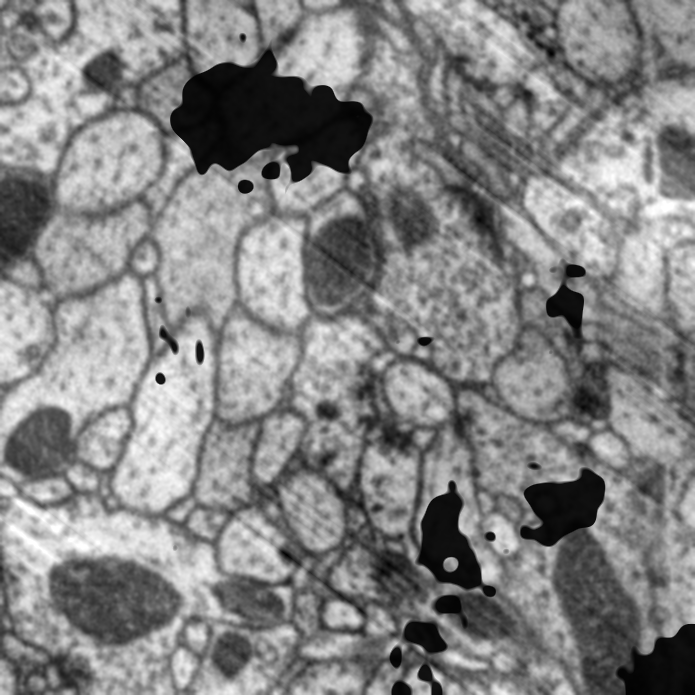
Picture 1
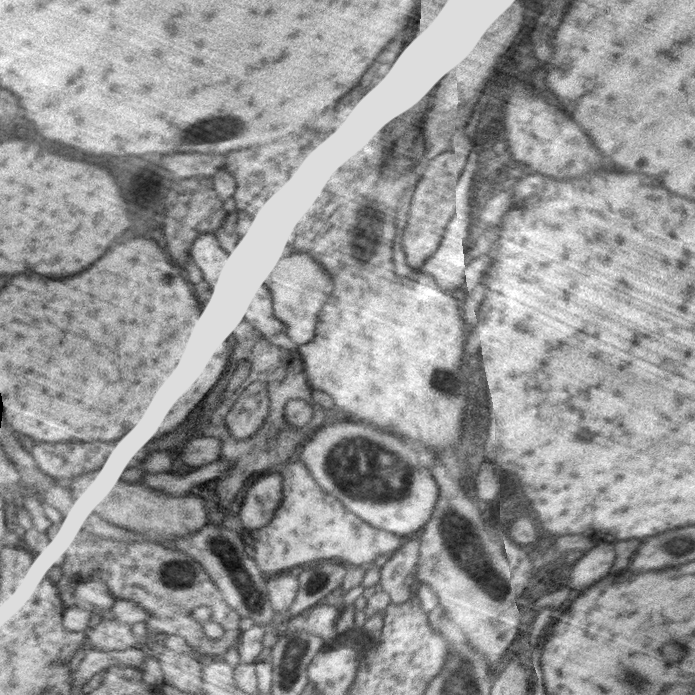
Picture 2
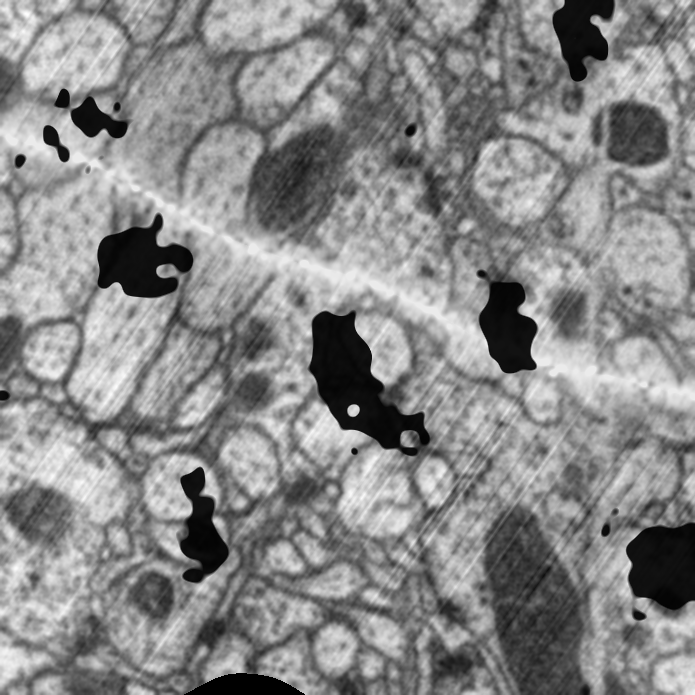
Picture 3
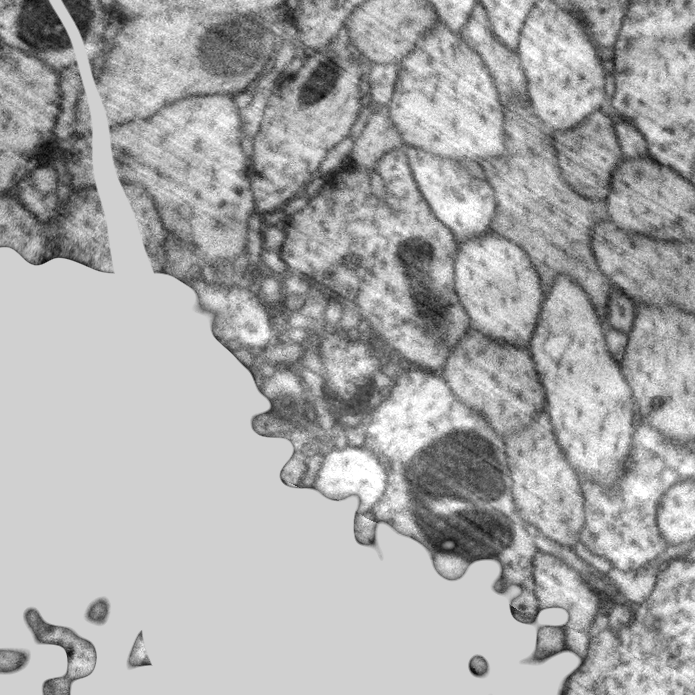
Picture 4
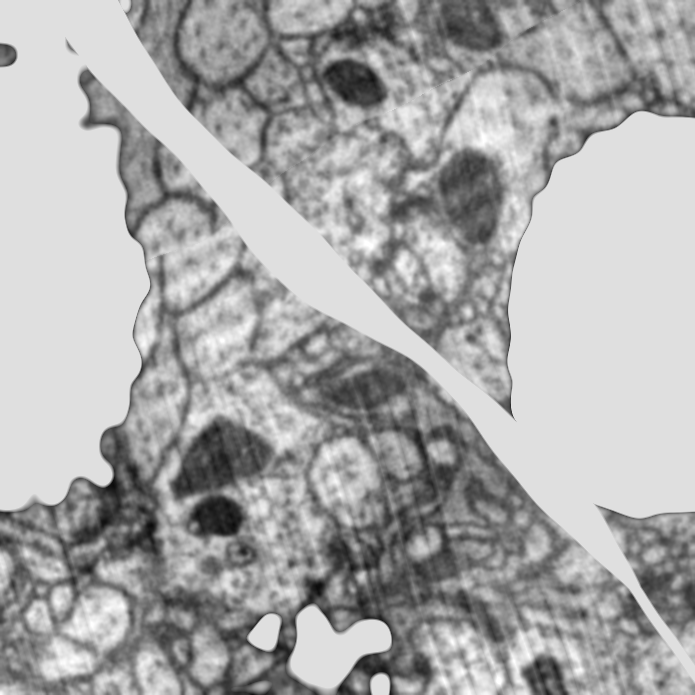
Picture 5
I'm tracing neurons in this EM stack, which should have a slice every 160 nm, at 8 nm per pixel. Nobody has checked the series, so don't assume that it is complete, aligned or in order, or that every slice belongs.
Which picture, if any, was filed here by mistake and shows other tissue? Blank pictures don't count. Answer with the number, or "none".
2

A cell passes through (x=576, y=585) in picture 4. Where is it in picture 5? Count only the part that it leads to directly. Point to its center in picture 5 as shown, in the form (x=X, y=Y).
(x=101, y=615)

